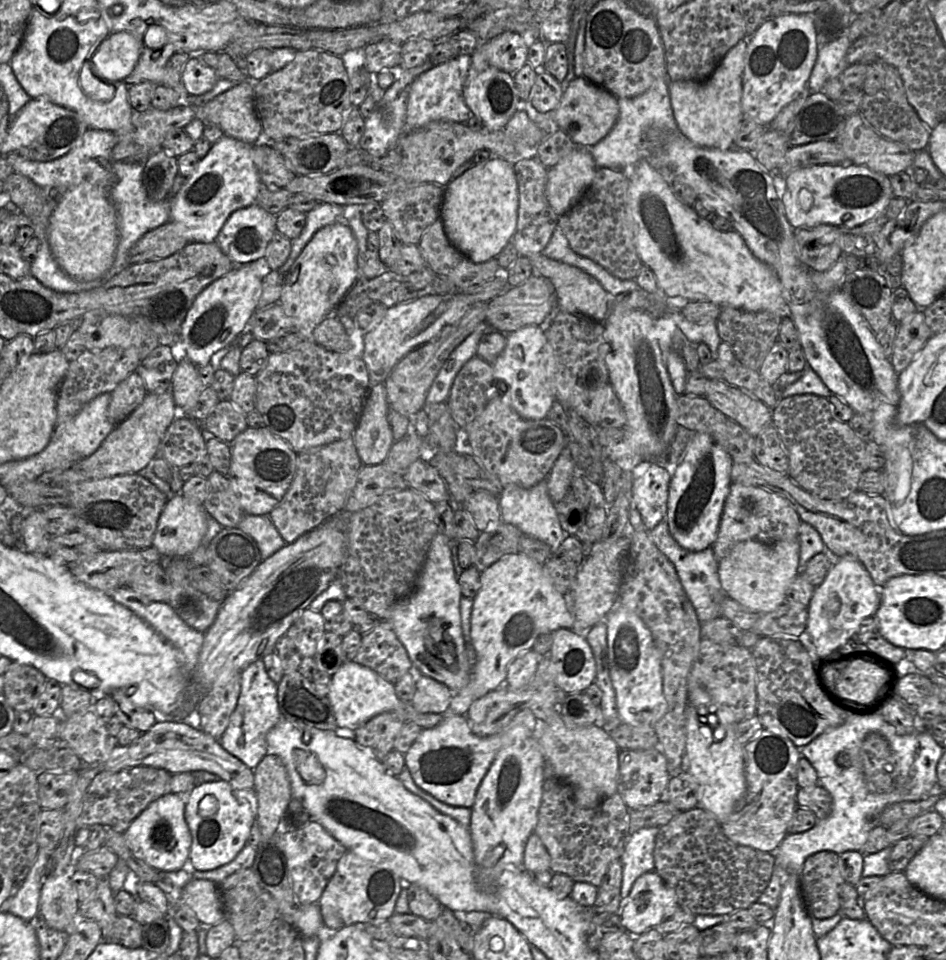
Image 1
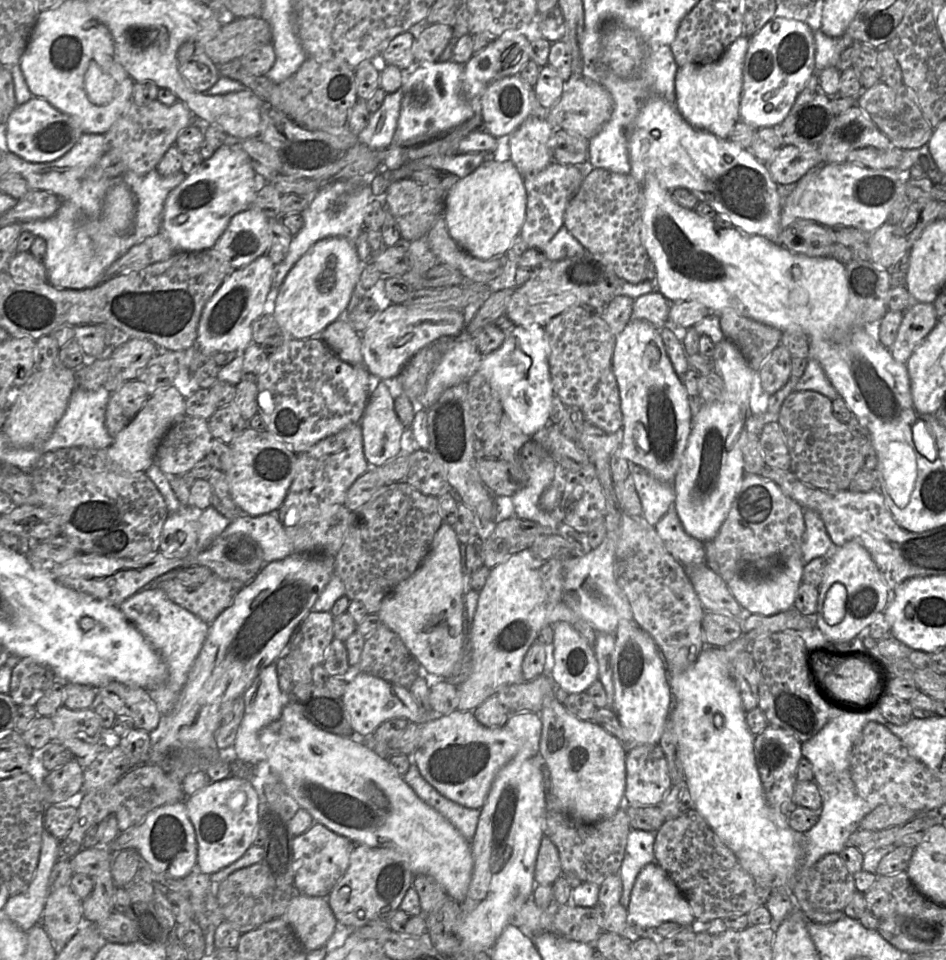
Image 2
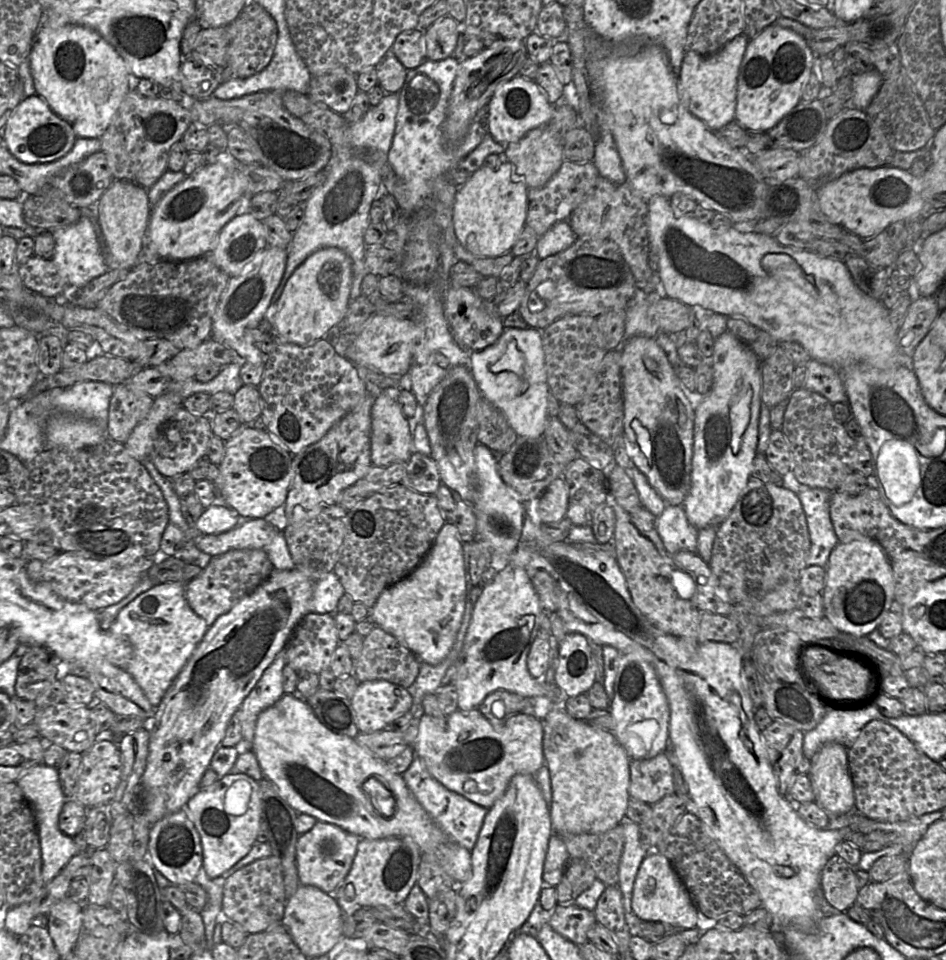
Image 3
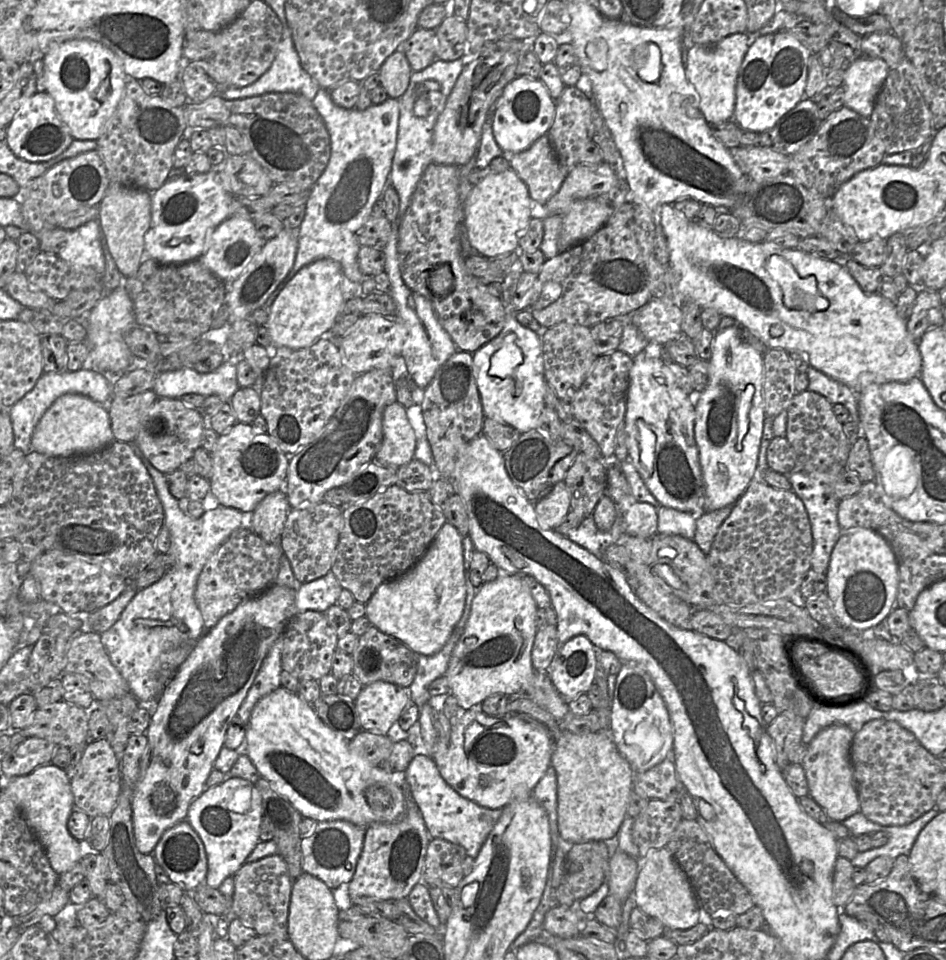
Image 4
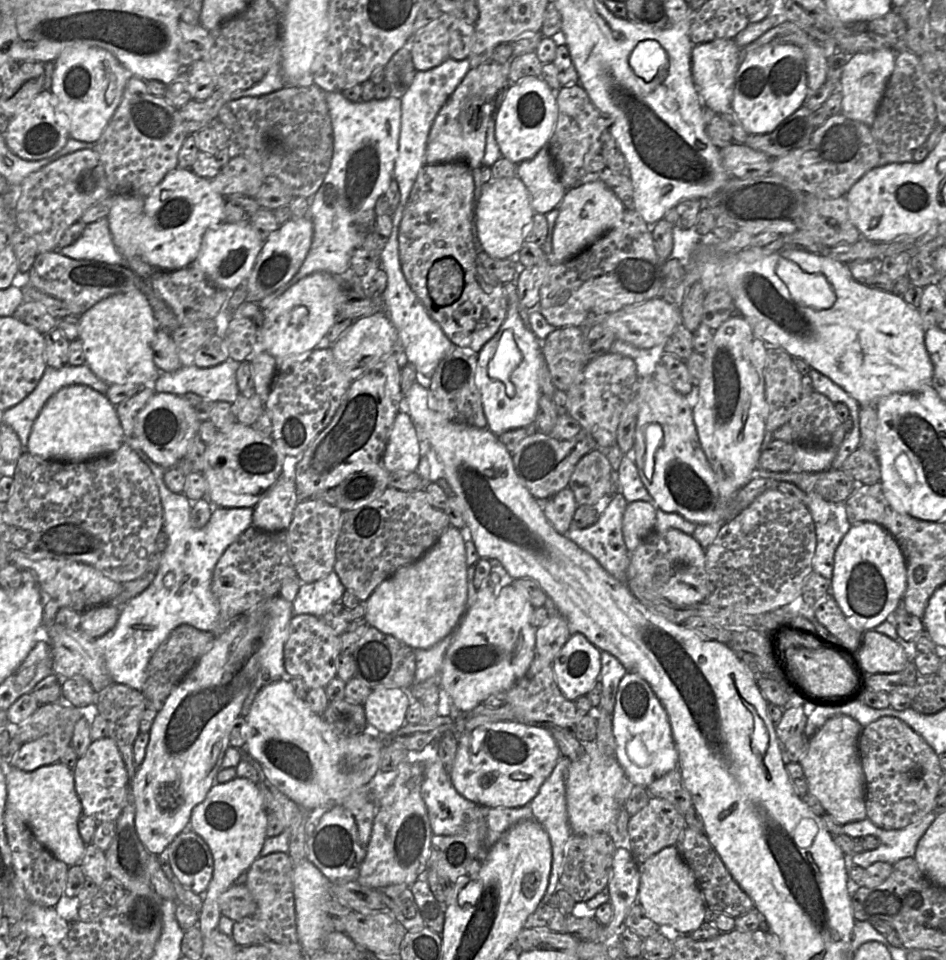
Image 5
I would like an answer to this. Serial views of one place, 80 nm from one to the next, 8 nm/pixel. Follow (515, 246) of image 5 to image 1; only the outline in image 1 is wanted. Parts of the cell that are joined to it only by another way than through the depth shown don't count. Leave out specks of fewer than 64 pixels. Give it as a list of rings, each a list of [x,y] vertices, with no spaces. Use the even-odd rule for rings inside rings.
[[[502,159],[477,163],[445,188],[440,219],[450,242],[468,259],[483,263],[496,259],[511,241],[517,226],[518,184],[514,165]]]

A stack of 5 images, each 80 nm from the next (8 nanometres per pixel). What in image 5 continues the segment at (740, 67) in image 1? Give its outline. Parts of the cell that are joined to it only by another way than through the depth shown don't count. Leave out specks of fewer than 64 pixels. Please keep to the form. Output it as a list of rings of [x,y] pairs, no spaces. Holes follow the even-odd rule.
[[[717,39],[693,47],[691,54],[692,76],[705,109],[719,115],[732,109],[736,73],[740,65],[740,51],[741,48],[734,39]]]

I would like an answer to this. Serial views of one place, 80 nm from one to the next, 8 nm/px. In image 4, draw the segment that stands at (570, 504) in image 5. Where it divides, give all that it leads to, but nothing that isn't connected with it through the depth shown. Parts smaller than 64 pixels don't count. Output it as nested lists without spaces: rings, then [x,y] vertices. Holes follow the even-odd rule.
[[[565,481],[556,483],[535,503],[535,511],[541,526],[548,529],[559,527],[570,509],[570,492]]]

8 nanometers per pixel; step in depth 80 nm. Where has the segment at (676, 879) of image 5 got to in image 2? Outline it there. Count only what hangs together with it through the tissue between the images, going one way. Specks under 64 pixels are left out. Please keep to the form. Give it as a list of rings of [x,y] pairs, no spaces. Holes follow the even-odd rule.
[[[656,862],[647,864],[636,878],[627,913],[630,923],[642,930],[653,929],[665,921],[690,927],[696,919],[684,895]]]

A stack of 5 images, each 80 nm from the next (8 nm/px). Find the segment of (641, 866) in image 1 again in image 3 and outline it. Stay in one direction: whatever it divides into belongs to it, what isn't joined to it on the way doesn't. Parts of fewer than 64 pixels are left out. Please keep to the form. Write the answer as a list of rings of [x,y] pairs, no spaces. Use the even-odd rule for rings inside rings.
[[[627,819],[623,820],[624,847],[619,863],[618,886],[623,896],[623,908],[627,922],[632,927],[637,920],[632,910],[632,892],[637,872],[650,850],[640,839],[640,825]]]

